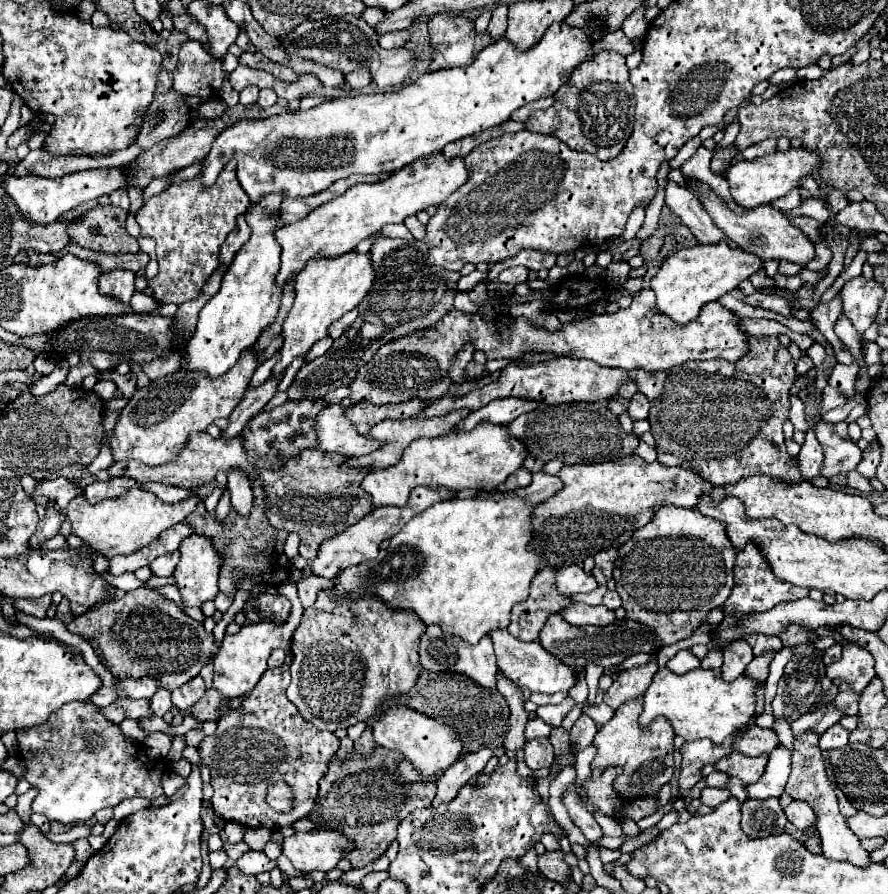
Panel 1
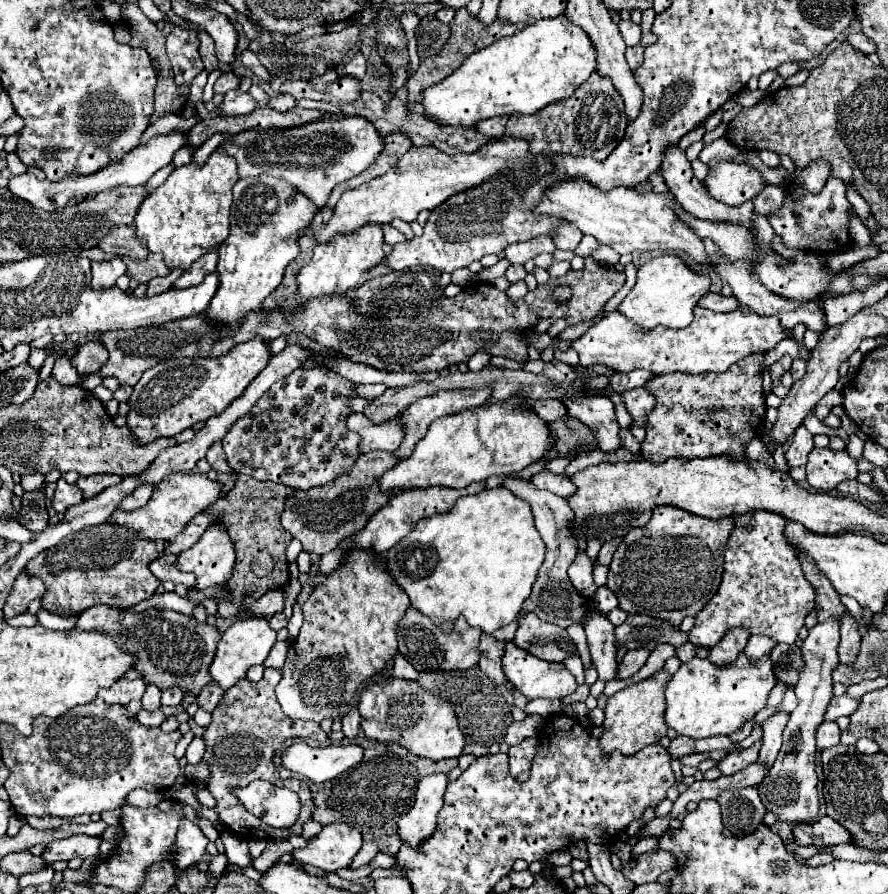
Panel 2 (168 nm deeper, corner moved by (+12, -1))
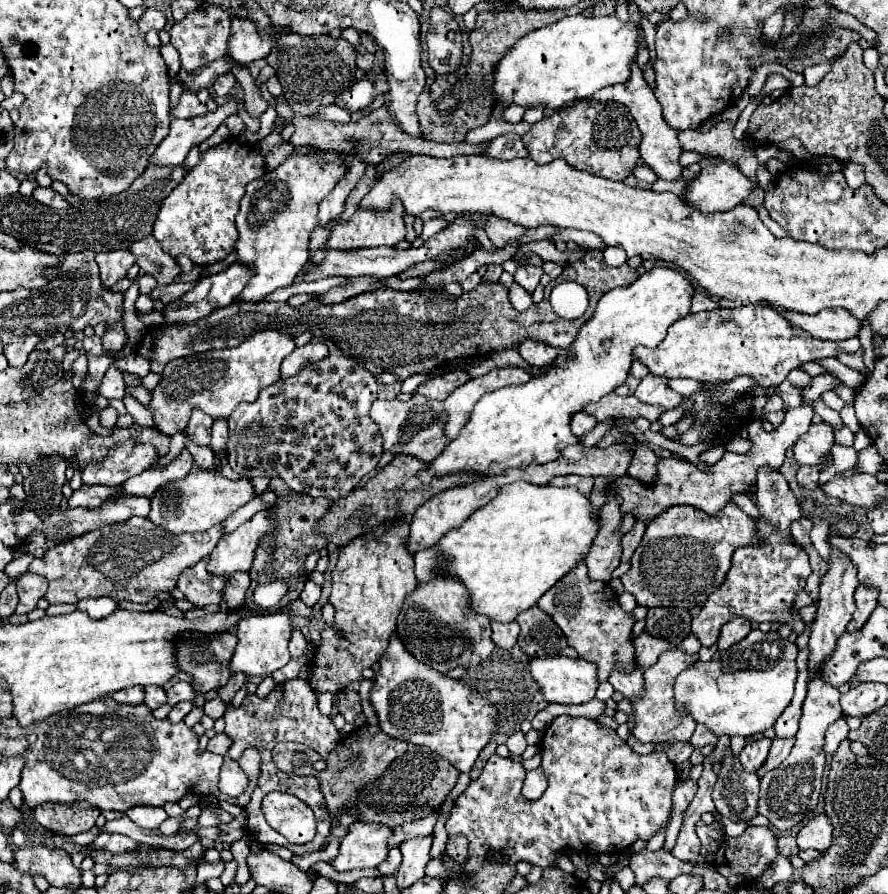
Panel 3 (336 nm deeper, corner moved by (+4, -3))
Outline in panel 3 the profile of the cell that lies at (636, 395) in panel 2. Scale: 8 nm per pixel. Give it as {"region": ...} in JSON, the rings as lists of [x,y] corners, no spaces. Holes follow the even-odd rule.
{"region":[[[647,374],[641,380],[641,384],[635,390],[635,396],[641,402],[653,404],[653,406],[663,406],[665,410],[673,410],[681,402],[681,394],[667,388],[667,378],[659,378],[653,374]]]}

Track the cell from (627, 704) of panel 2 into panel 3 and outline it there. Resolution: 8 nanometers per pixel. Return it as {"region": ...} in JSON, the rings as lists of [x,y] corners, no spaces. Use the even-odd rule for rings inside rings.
{"region":[[[667,650],[661,654],[659,662],[651,668],[647,668],[643,672],[645,678],[645,692],[637,698],[631,698],[633,704],[633,728],[631,728],[631,736],[637,738],[639,742],[647,744],[647,742],[667,742],[667,740],[677,740],[677,742],[689,742],[689,738],[695,732],[695,722],[689,716],[681,716],[675,710],[675,698],[673,698],[673,684],[675,678],[681,670],[693,666],[693,662],[697,660],[697,656],[689,656],[681,650]]]}

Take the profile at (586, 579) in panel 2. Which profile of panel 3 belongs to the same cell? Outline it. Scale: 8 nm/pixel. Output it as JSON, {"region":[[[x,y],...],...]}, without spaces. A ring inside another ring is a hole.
{"region":[[[609,498],[601,512],[601,530],[595,536],[591,550],[585,558],[587,568],[589,568],[589,578],[599,580],[599,582],[609,582],[611,572],[619,566],[621,558],[621,534],[619,534],[619,524],[621,524],[621,512],[619,512],[619,502],[615,498]]]}

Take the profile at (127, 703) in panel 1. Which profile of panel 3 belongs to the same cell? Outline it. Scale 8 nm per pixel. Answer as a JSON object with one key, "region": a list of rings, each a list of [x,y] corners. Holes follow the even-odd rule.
{"region":[[[179,702],[179,704],[175,704],[175,706],[171,708],[167,720],[169,720],[169,722],[181,722],[181,720],[191,712],[191,708],[193,708],[193,702]]]}

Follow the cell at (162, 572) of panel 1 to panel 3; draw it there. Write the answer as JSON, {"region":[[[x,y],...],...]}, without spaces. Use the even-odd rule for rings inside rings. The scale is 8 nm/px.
{"region":[[[203,558],[195,566],[183,570],[183,574],[179,574],[179,580],[177,580],[177,588],[197,608],[207,606],[207,604],[219,604],[223,586],[227,582],[227,578],[211,576],[205,566],[207,566],[207,558]]]}

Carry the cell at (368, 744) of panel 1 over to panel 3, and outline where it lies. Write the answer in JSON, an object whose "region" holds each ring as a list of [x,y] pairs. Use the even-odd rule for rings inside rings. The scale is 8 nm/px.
{"region":[[[343,690],[339,694],[339,702],[337,702],[337,708],[341,712],[341,716],[349,722],[349,724],[355,724],[355,718],[363,712],[361,710],[361,698],[355,690]]]}

